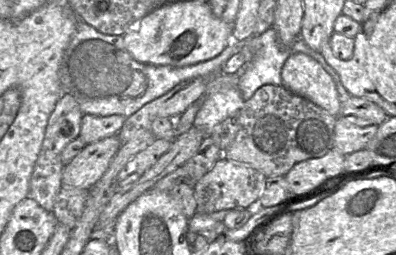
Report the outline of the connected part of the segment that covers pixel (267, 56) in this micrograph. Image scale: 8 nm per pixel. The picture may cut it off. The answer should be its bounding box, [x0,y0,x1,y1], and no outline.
[238,27,351,101]

